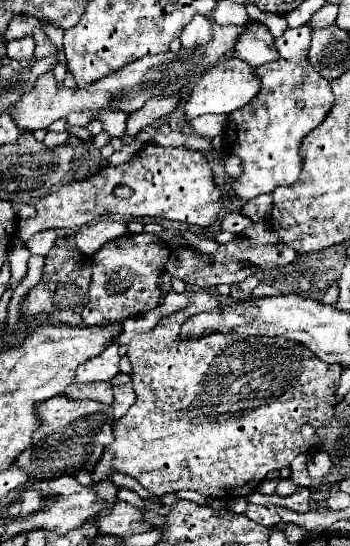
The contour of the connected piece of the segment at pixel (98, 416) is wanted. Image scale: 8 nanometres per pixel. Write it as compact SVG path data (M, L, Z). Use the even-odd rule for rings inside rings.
M56 395L36 405L36 413L40 417L40 427L32 433L30 447L26 447L16 459L16 467L24 467L32 477L30 483L60 475L76 475L96 447L106 447L114 441L114 415L110 405L98 401L68 401L64 395Z

